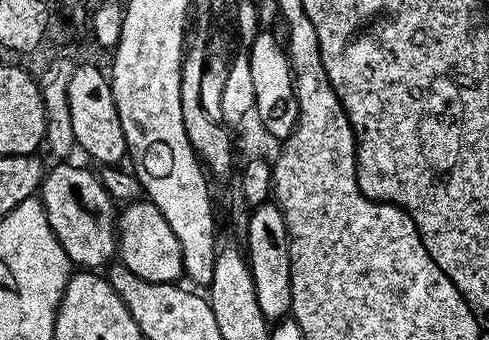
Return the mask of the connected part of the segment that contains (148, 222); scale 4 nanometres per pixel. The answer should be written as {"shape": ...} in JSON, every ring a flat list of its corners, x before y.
{"shape":[[148,199,129,202,126,209,117,214,116,228,118,230,117,256,129,271,141,279,152,283,177,282,183,276,182,252,172,227,168,227,168,219,160,215,160,211]]}

